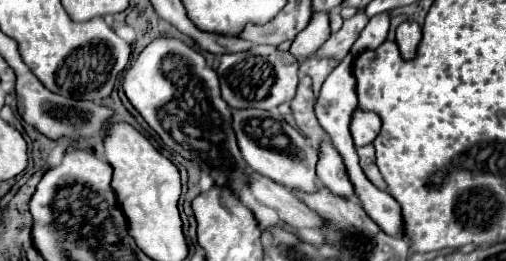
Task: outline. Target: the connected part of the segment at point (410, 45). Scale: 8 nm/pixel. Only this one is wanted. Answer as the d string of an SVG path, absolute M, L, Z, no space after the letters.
M407 19L403 21L399 27L397 27L397 37L395 37L395 43L399 45L399 51L401 51L401 57L403 59L415 59L417 55L417 47L419 47L419 41L421 41L421 25L413 19Z

